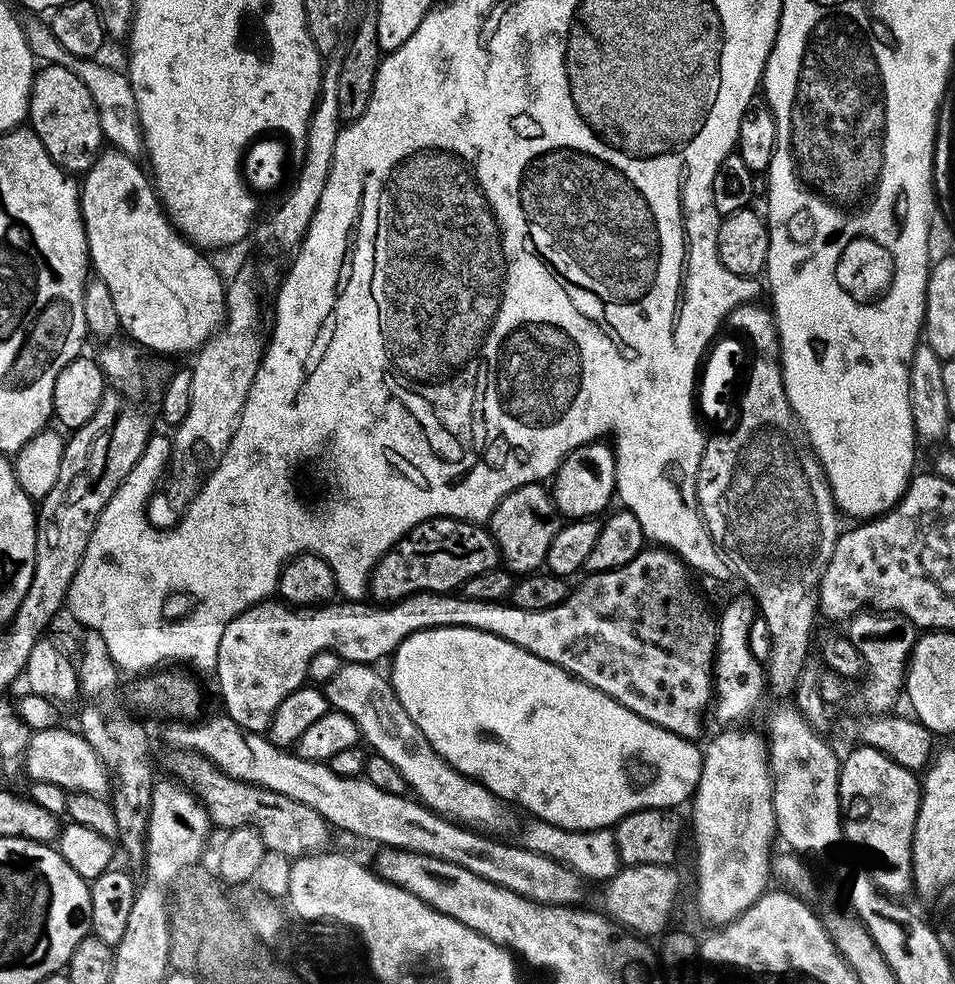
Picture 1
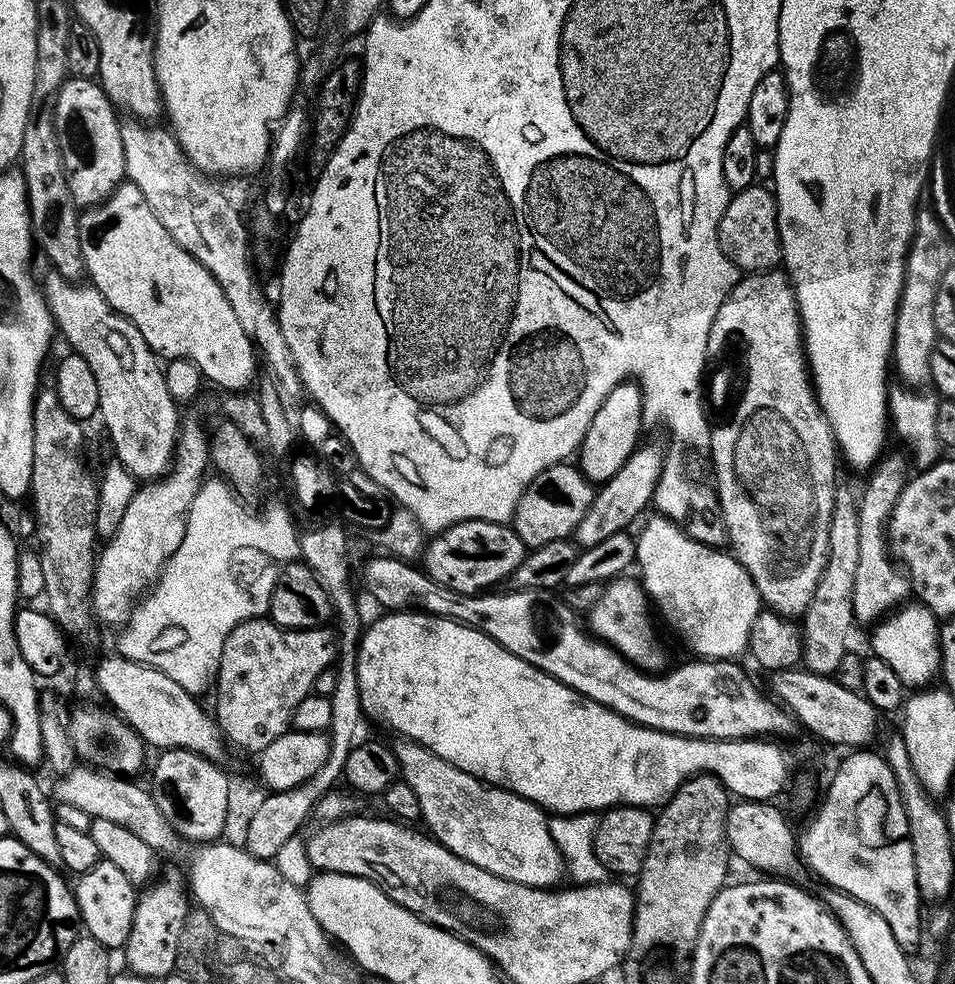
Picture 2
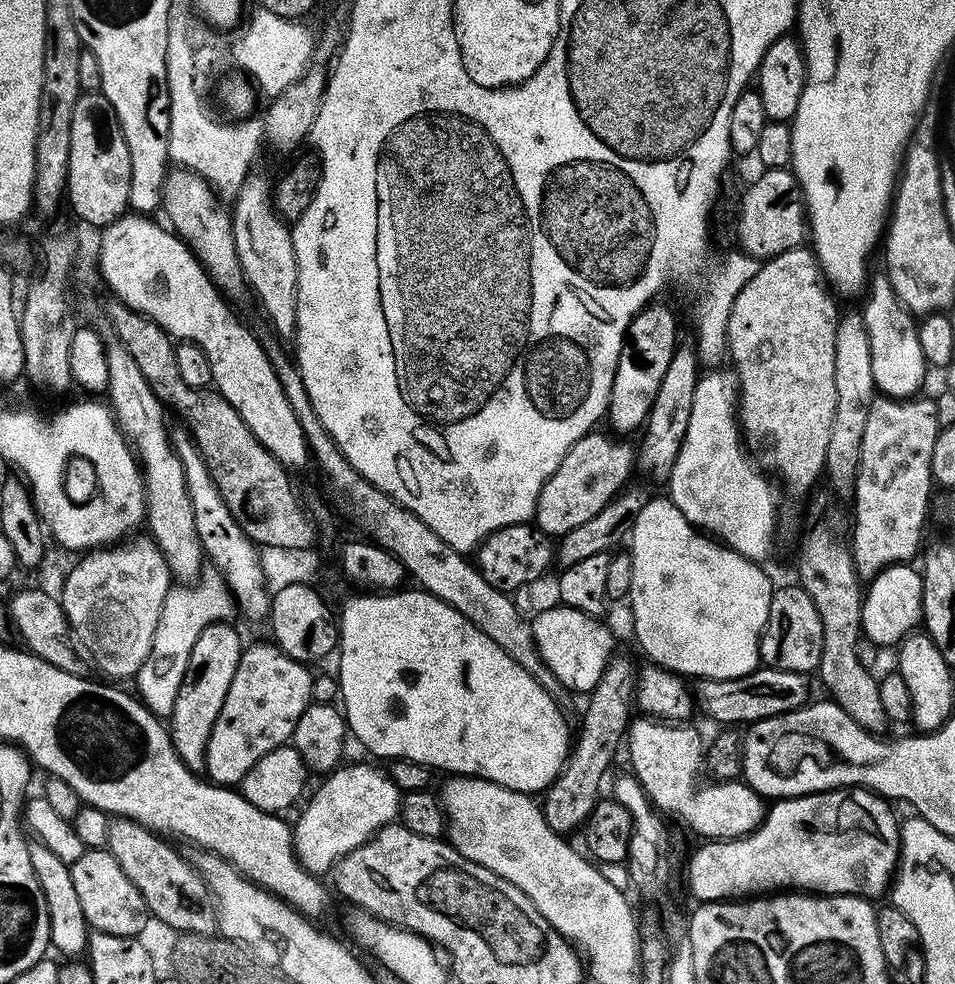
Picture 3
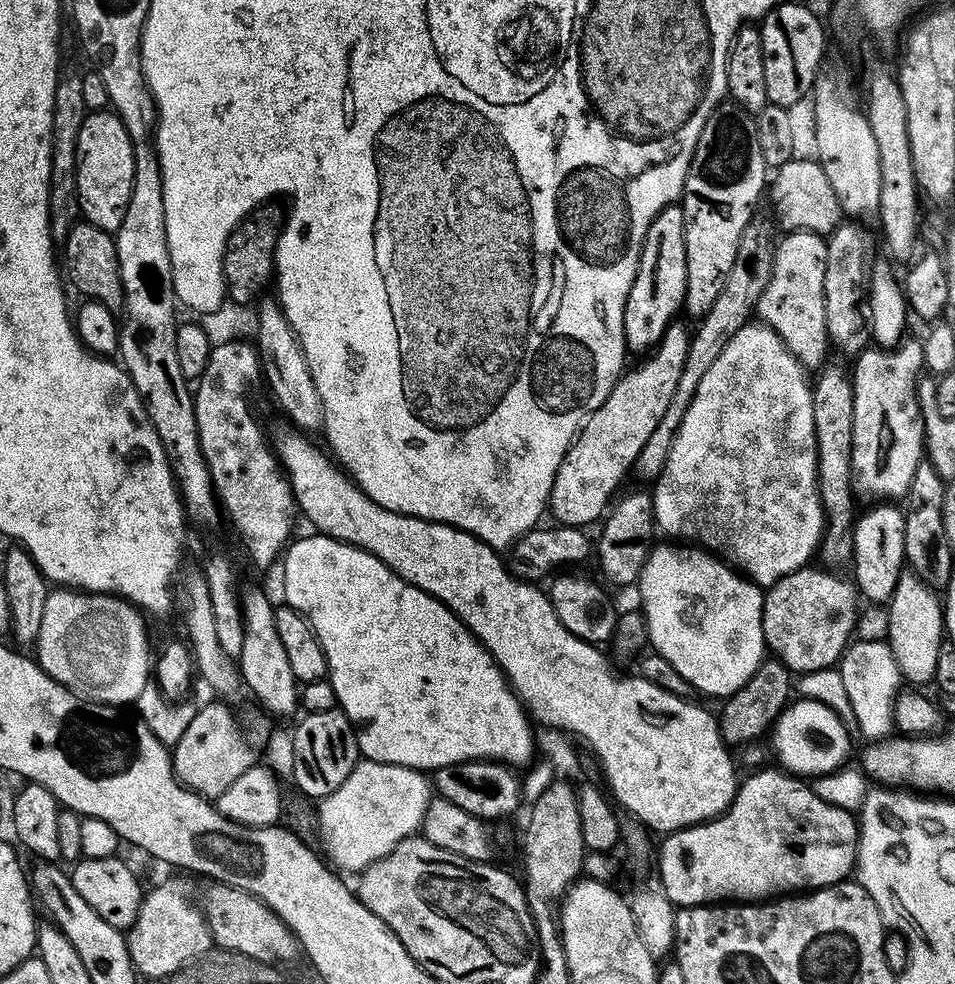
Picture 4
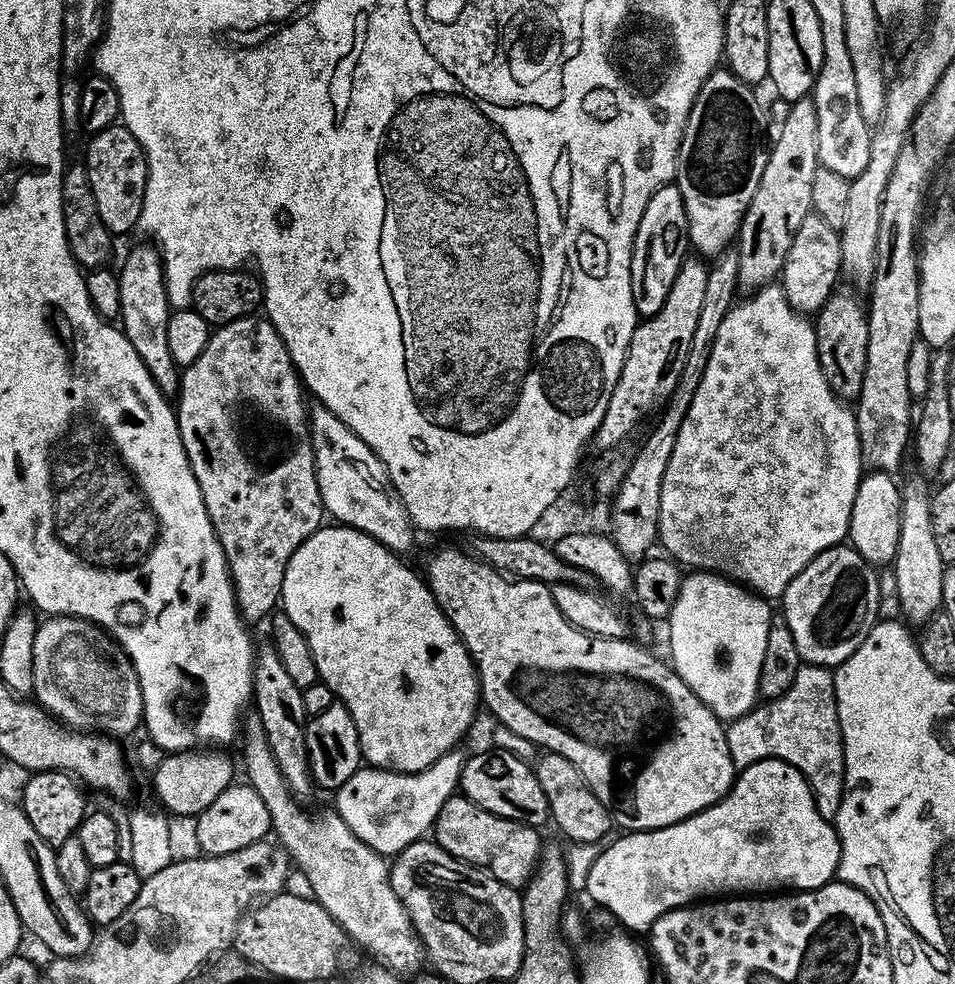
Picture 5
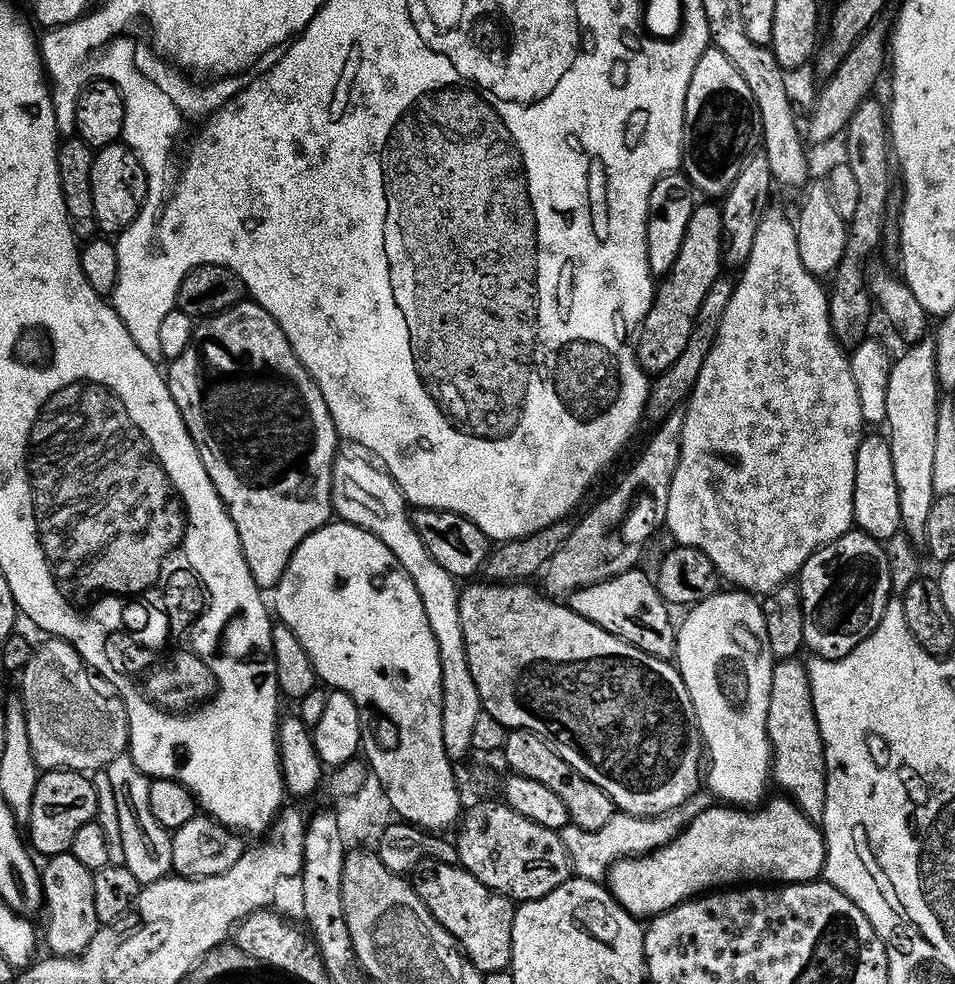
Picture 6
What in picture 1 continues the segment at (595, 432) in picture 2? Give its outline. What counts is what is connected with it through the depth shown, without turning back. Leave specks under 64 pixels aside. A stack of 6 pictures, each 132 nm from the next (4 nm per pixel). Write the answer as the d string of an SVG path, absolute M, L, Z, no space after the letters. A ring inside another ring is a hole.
M589 442L580 448L575 448L560 463L560 469L550 484L556 509L560 511L561 517L568 520L587 520L599 517L609 507L607 504L614 500L615 490L616 454L612 450L611 443L608 442Z

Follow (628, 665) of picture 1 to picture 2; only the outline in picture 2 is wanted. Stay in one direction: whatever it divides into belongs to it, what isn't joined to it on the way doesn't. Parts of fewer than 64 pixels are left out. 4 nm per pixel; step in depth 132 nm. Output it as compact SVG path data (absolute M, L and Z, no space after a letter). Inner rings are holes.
M617 578L605 587L602 598L598 598L592 611L587 613L587 627L597 640L604 641L615 652L621 652L640 671L663 673L669 667L668 656L656 637L655 626L652 625L653 613L650 611L648 593L644 591L643 583L639 579L628 579ZM271 618L244 620L238 626L234 626L234 630L226 638L226 646L222 646L222 658L214 681L214 693L216 692L214 717L217 726L223 732L225 741L229 745L237 744L238 747L245 748L246 751L252 752L252 754L259 754L262 750L266 750L266 746L270 746L270 742L274 742L274 738L282 738L282 734L292 728L292 715L294 710L298 710L298 702L302 702L302 698L313 695L314 678L318 678L318 674L322 674L322 670L335 665L337 651L338 637L335 631L328 626L311 628L310 630L290 630L289 628L280 628Z

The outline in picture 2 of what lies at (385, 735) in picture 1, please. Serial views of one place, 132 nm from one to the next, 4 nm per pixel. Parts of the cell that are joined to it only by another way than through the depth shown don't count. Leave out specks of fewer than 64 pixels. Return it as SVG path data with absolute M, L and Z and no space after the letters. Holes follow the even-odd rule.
M400 738L397 741L392 744L392 753L398 758L400 779L407 782L410 790L414 790L414 795L418 797L422 824L425 824L423 827L438 843L458 854L458 858L510 882L547 889L559 885L556 883L560 876L562 880L565 866L560 858L560 851L554 846L554 838L550 838L549 817L543 808L531 800L523 800L522 797L507 792L504 788L491 787L483 780L466 774L466 770L458 770L458 766L438 758L438 754L434 754L429 748L420 747L413 740Z

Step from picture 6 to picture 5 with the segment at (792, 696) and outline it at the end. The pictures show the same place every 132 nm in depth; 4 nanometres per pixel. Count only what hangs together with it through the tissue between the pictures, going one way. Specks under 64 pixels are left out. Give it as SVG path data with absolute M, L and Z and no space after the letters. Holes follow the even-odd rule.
M814 664L801 665L793 686L771 701L731 721L725 729L731 762L737 771L754 762L775 759L794 766L807 780L822 818L835 821L845 788L845 754L838 720L835 673Z

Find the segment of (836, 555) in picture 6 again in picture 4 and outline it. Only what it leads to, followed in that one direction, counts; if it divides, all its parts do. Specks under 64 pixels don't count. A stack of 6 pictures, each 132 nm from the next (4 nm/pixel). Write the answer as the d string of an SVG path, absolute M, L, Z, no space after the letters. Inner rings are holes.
M805 566L786 574L764 592L762 630L767 651L793 674L832 668L858 628L858 589L851 579L827 567Z

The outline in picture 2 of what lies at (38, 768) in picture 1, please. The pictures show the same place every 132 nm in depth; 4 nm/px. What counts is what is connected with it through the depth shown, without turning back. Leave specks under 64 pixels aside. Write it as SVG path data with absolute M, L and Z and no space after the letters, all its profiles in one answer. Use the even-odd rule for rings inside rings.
M77 766L63 773L57 780L60 781L56 784L55 799L59 803L78 806L78 810L86 810L86 814L90 814L93 820L106 818L109 822L118 822L118 826L126 826L130 834L142 838L146 846L150 846L153 852L162 856L174 856L182 847L180 836L174 826L166 822L162 810L158 810L151 791L147 787L139 788L135 779L97 770L91 766Z

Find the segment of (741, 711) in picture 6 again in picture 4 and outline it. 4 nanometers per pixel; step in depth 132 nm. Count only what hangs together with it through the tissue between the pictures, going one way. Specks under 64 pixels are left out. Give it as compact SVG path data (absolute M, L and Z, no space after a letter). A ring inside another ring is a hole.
M680 542L664 543L668 544L657 543L655 547L649 551L646 562L640 571L640 579L638 581L641 604L639 607L642 609L642 615L644 618L646 639L648 638L649 642L652 643L649 644L651 651L662 654L662 658L666 658L666 662L670 662L670 666L674 666L674 670L678 670L678 674L682 674L684 681L691 684L697 693L705 692L708 696L720 696L719 698L727 698L732 696L754 674L754 670L758 670L761 660L765 659L766 656L764 631L762 630L764 592L762 591L761 585L752 583L751 580L745 578L741 575L741 573L737 572L735 568L725 564L719 556L699 546L685 546Z

